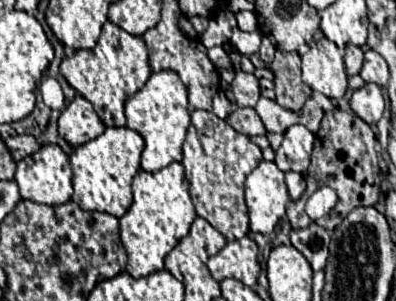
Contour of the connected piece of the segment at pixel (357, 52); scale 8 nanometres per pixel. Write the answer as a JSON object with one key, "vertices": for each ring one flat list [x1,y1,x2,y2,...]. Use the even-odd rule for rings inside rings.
{"vertices":[[346,44,344,48,344,62,346,62,346,72,348,76,354,76,360,72,360,66,364,62,364,52,360,46,354,44]]}

